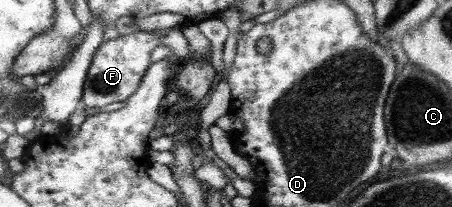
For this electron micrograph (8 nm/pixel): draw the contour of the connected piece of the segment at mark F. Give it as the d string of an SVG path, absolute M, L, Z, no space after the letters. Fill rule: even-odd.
M167 30L163 32L135 32L127 36L119 36L115 40L107 40L97 48L97 52L93 56L91 66L89 67L87 79L85 80L82 100L85 106L89 108L101 108L107 106L111 102L123 102L137 92L145 71L151 66L152 51L161 45L161 37L167 34Z

